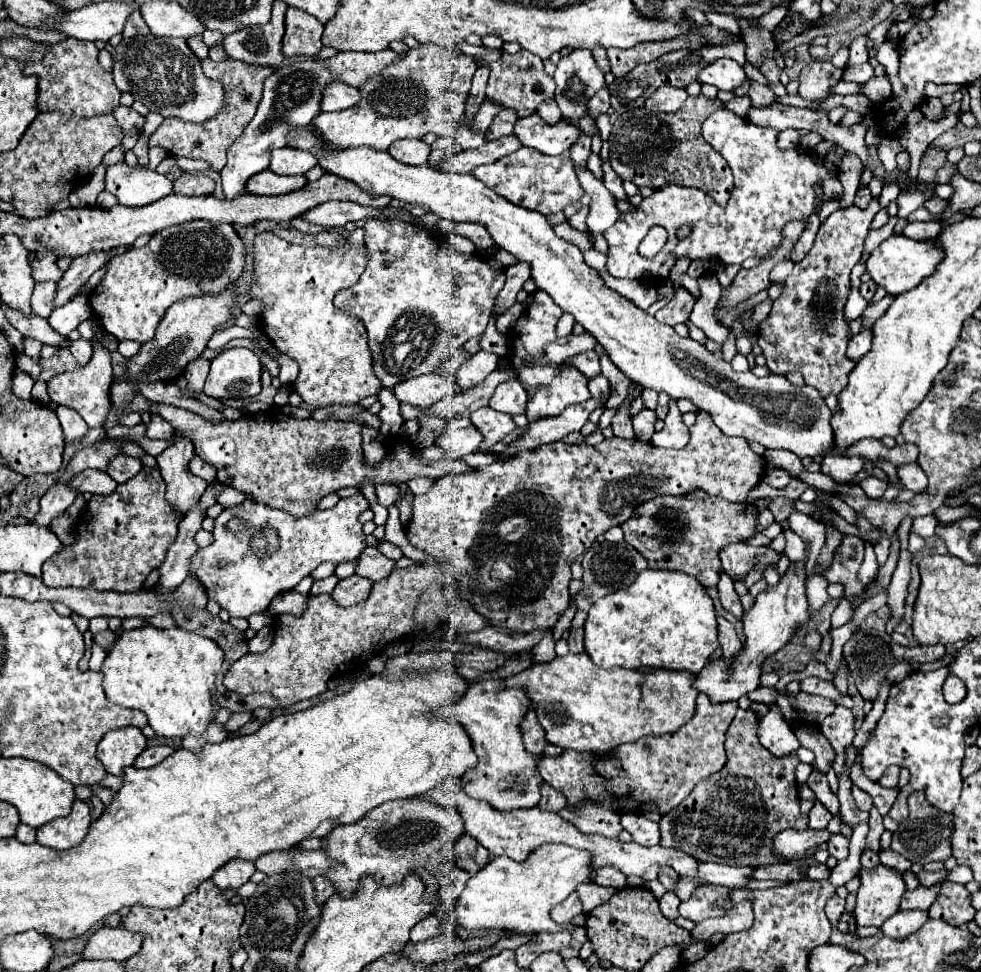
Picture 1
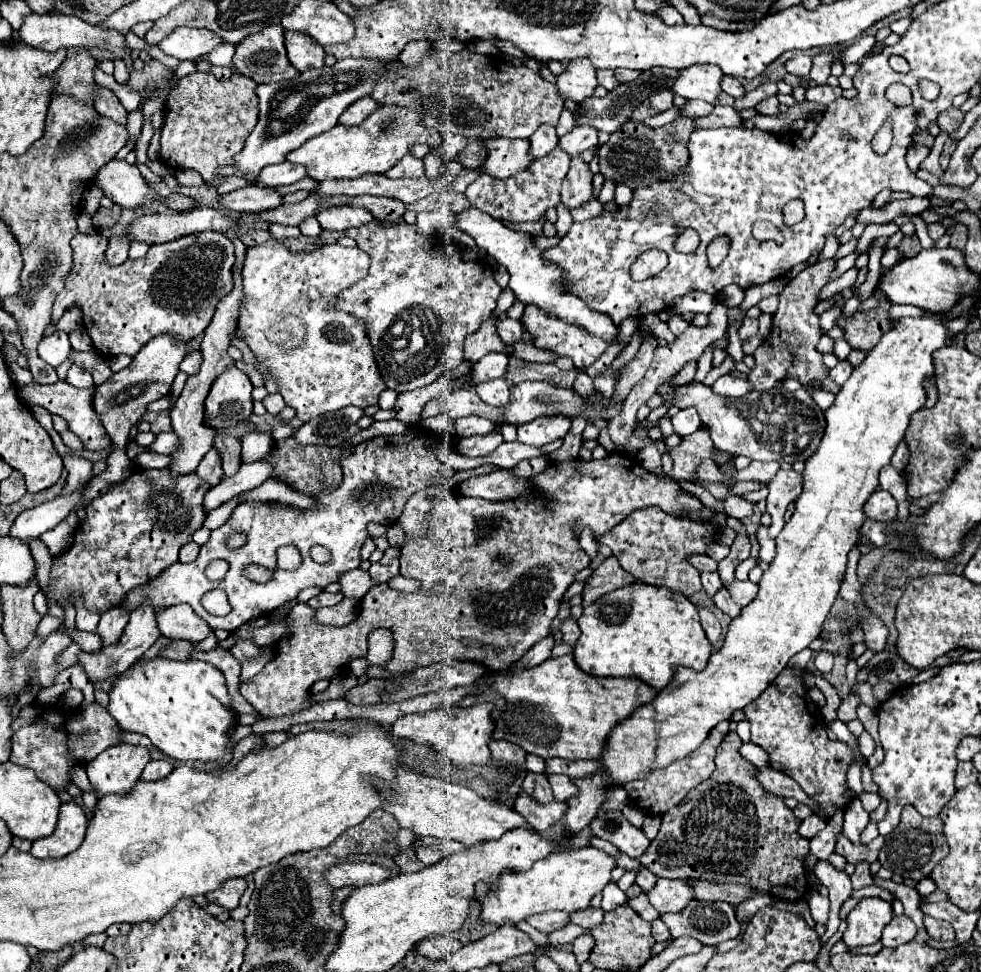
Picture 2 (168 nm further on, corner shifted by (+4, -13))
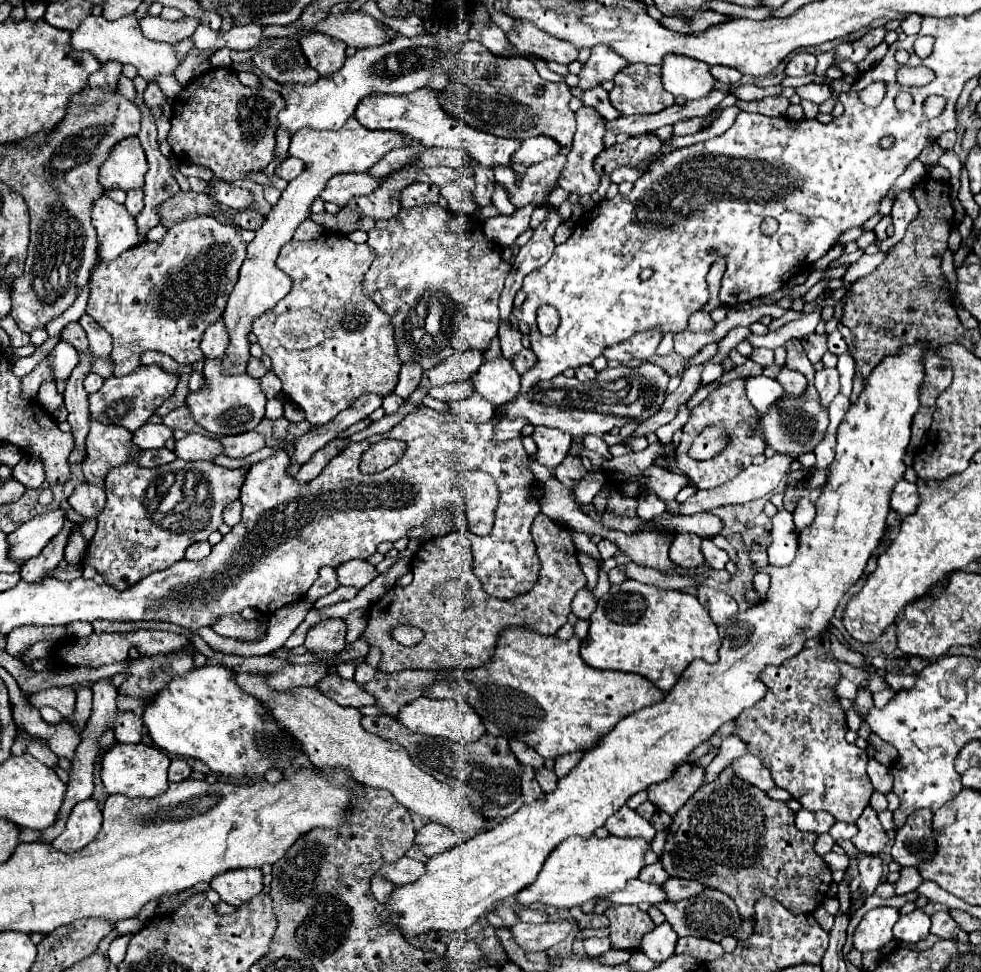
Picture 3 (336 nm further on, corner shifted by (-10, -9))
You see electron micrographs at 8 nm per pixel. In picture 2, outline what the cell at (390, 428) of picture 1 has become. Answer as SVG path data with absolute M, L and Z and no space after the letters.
M384 389L382 395L380 395L380 409L394 409L394 403L396 403L396 397L398 397L398 391L392 391L392 389Z

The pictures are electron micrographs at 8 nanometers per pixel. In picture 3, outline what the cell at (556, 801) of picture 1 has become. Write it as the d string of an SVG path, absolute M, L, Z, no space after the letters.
M538 769L536 771L536 779L540 783L540 787L546 791L546 793L552 793L556 789L556 783L558 783L558 777L554 771L550 769Z

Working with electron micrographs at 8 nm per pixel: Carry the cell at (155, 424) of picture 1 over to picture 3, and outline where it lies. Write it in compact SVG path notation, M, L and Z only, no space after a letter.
M188 433L184 439L176 441L174 453L176 453L176 457L186 459L186 461L188 459L190 461L196 461L196 459L212 461L212 457L222 453L222 445L218 439L210 439L210 437L198 435L198 433Z

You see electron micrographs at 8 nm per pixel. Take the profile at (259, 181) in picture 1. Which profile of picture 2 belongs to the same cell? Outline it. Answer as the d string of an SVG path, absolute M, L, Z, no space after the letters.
M248 185L244 189L226 193L220 197L220 205L228 211L244 211L244 213L260 213L266 209L274 209L282 205L282 195L268 187Z

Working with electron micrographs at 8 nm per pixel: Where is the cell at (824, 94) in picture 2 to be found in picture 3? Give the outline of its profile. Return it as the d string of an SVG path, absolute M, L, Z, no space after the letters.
M808 83L808 85L798 87L796 93L798 93L802 99L808 99L808 101L818 103L818 105L834 97L834 91L832 91L832 87L830 87L828 83L822 83L822 85L820 85L820 83Z

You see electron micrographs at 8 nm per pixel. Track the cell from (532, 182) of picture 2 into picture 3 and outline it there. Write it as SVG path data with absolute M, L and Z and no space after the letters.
M558 153L528 167L524 175L516 175L516 171L512 171L510 167L496 167L494 177L496 183L504 185L504 189L508 191L508 199L516 209L524 205L544 207L550 193L558 187L564 163L568 163L566 155Z

